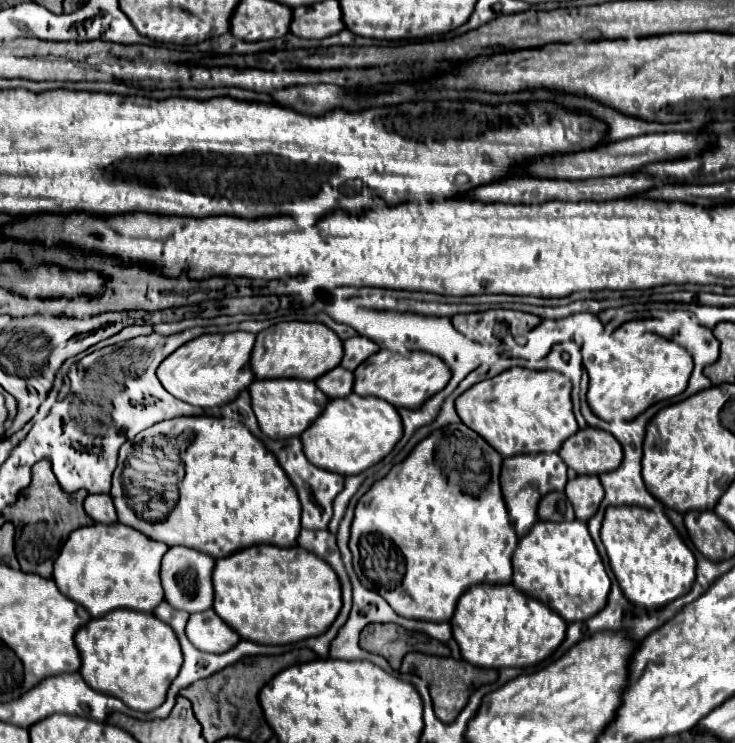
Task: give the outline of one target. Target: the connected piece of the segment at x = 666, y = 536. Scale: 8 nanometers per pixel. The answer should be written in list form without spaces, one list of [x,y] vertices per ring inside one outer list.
[[[609,507],[601,527],[601,541],[623,595],[635,607],[655,611],[689,593],[695,581],[695,557],[663,509]]]

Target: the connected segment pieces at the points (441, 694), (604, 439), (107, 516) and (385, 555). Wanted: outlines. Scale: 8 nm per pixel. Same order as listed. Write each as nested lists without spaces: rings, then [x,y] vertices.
[[[407,653],[403,659],[403,669],[415,673],[417,677],[425,679],[429,683],[429,693],[433,699],[433,711],[437,719],[443,723],[455,721],[459,711],[467,705],[467,699],[471,695],[471,683],[469,679],[477,679],[477,687],[483,683],[491,683],[497,679],[497,671],[493,669],[475,669],[473,665],[467,665],[467,661],[455,661],[451,657],[433,657],[425,653]]]
[[[593,427],[569,437],[559,455],[577,475],[603,475],[615,471],[623,461],[621,443],[611,433]]]
[[[89,495],[85,499],[85,513],[97,523],[115,523],[117,513],[109,495]]]
[[[463,423],[459,425],[447,425],[443,429],[437,429],[435,433],[431,433],[427,439],[423,439],[413,451],[411,455],[395,465],[385,479],[373,483],[373,487],[359,499],[357,507],[355,507],[355,519],[351,525],[351,553],[353,553],[353,565],[355,565],[355,573],[359,575],[359,579],[363,581],[363,585],[367,585],[369,589],[375,589],[375,593],[379,593],[399,615],[407,617],[407,619],[421,619],[421,621],[449,621],[453,617],[455,605],[459,601],[459,597],[473,585],[481,585],[481,583],[489,583],[489,585],[507,585],[511,583],[511,555],[517,547],[517,535],[509,525],[509,517],[507,517],[507,509],[505,509],[505,501],[501,495],[501,487],[499,487],[499,471],[501,471],[501,461],[503,457],[499,457],[499,453],[487,445],[485,439],[481,439],[475,431],[471,431],[469,427],[465,427]]]

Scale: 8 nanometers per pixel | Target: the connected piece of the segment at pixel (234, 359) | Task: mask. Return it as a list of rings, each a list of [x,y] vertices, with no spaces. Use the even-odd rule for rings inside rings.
[[[235,331],[225,335],[201,335],[187,345],[181,345],[173,355],[169,355],[157,369],[161,385],[177,399],[195,407],[219,407],[233,399],[243,389],[249,389],[255,375],[249,367],[251,349],[255,343],[253,333]]]

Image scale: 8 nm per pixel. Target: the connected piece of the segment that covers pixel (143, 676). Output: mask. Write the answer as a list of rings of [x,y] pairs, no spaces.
[[[115,609],[99,619],[91,619],[75,635],[83,665],[81,675],[93,689],[119,697],[127,707],[153,711],[183,665],[183,653],[175,631],[151,613]]]

